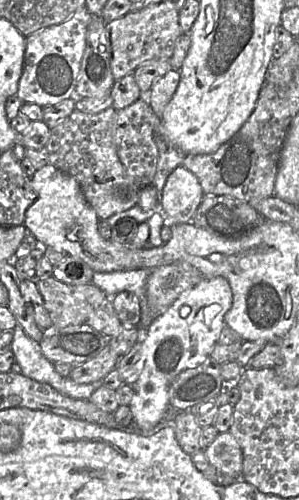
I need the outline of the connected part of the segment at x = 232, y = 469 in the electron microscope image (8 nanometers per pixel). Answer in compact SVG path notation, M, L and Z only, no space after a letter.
M229 431L219 432L215 440L204 448L204 451L210 465L235 479L241 479L243 452L239 443Z

